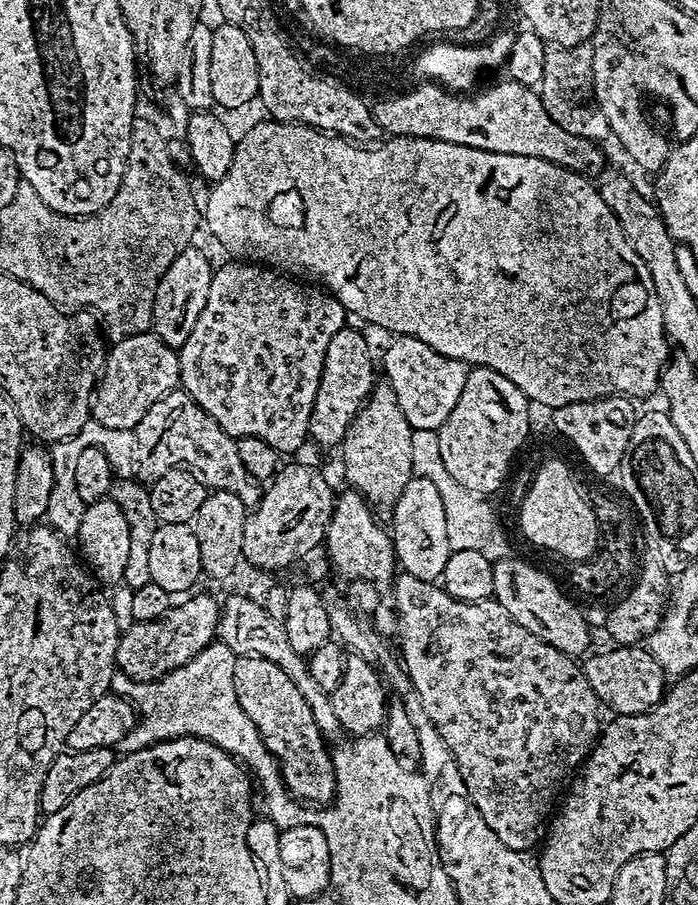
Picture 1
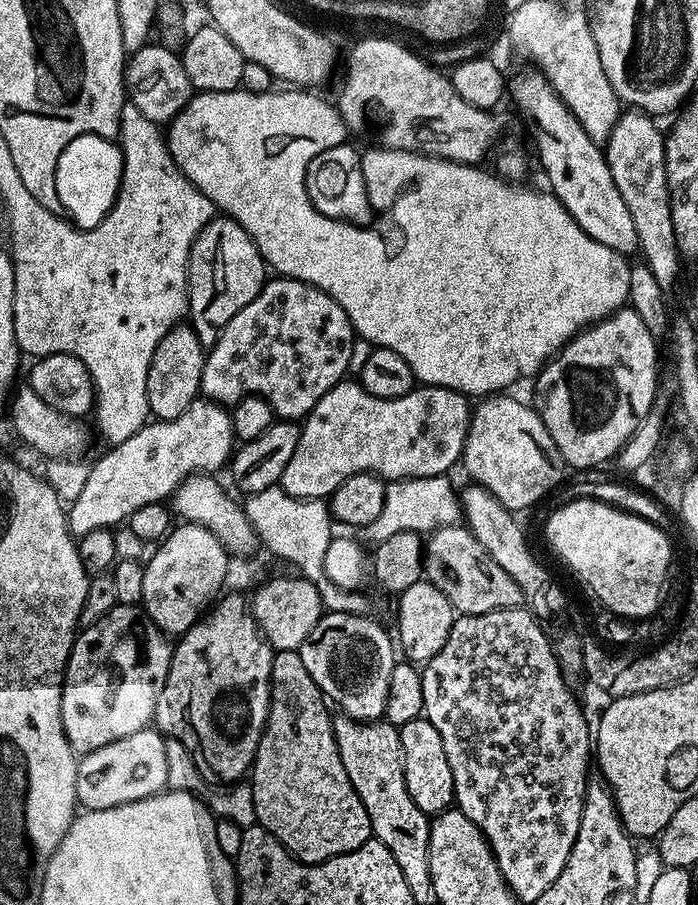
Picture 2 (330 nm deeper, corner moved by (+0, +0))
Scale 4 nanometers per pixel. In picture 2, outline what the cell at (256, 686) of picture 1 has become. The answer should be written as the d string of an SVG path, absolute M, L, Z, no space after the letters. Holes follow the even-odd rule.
M299 651L276 652L272 658L272 682L264 736L258 742L250 783L256 823L261 824L291 856L304 864L321 864L350 850L358 850L358 846L373 839L366 806L362 806L362 798L358 798L354 786L350 786L346 766L342 766L342 758L338 758L338 746L332 733L333 717L328 716L327 707L324 693L314 678L310 678L306 666L302 666Z

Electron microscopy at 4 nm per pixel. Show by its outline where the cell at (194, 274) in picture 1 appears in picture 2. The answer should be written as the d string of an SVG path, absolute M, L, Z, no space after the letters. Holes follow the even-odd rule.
M181 322L171 328L158 342L154 350L154 358L150 362L150 370L146 374L146 398L149 413L158 420L173 420L186 410L186 406L201 395L200 383L204 369L206 347L198 340L198 334L187 323Z

